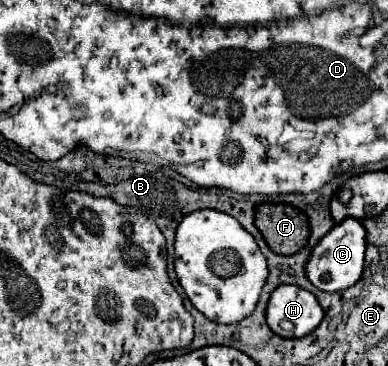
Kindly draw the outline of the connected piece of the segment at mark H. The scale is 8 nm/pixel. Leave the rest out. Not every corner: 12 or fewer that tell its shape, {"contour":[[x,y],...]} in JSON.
{"contour":[[279,285],[267,325],[281,337],[305,337],[323,319],[315,295]]}

